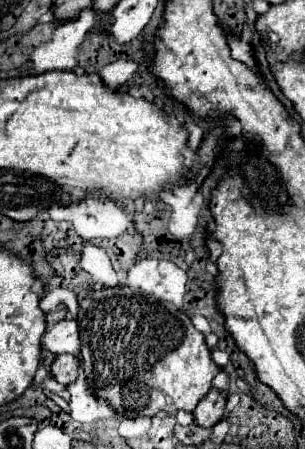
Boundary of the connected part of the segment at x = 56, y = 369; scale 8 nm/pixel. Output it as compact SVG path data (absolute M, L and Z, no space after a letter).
M58 355L52 363L52 377L62 385L70 385L72 381L76 381L78 373L80 373L80 363L74 355Z

